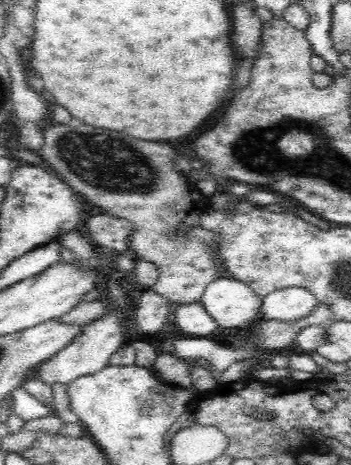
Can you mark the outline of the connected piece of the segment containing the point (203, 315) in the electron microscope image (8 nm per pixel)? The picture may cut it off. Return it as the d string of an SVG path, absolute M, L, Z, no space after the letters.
M200 301L188 305L178 305L173 308L173 312L176 326L180 328L182 334L187 334L187 336L208 336L216 328L220 328L214 319L206 313Z

